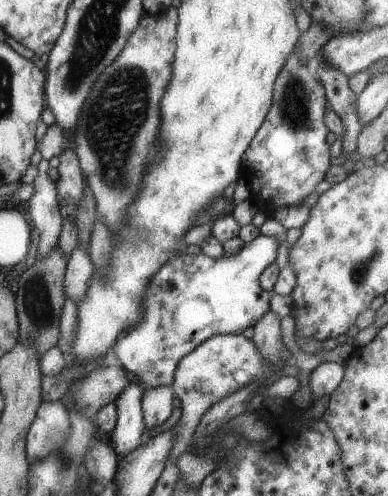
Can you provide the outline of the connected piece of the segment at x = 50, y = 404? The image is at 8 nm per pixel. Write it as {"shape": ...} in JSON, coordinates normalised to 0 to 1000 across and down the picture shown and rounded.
{"shape":[[[108,808],[67,879],[75,929],[116,921],[160,895],[175,875],[175,837],[152,808]]]}

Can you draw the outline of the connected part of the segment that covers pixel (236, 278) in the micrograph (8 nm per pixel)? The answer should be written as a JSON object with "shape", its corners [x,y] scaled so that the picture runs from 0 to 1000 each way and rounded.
{"shape":[[[665,474],[601,514],[559,520],[526,516],[521,510],[487,514],[464,508],[451,522],[420,532],[389,560],[387,577],[371,591],[366,617],[374,635],[358,655],[309,671],[286,708],[304,736],[358,764],[369,786],[384,780],[443,776],[446,754],[456,734],[492,710],[503,698],[528,690],[544,677],[564,673],[621,673],[637,657],[657,649],[693,623],[698,593],[680,589],[665,573],[668,556],[711,520],[716,496],[709,478]]]}

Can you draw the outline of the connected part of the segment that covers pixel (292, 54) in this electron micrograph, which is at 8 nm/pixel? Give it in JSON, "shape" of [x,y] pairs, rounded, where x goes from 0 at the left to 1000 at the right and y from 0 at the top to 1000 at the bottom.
{"shape":[[[755,97],[735,117],[701,171],[698,212],[668,254],[642,296],[631,302],[631,337],[616,347],[631,363],[647,401],[668,421],[688,403],[701,403],[698,417],[714,419],[719,411],[732,417],[776,413],[776,407],[809,383],[809,377],[835,359],[851,335],[848,294],[840,274],[848,262],[838,256],[835,234],[845,224],[845,204],[832,173],[807,157],[789,125],[765,117],[765,101]]]}

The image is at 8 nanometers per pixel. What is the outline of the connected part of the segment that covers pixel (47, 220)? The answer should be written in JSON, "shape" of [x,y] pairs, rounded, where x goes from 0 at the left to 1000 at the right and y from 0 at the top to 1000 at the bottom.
{"shape":[[[108,319],[93,335],[93,355],[82,369],[85,385],[70,405],[88,470],[101,470],[93,520],[113,518],[147,492],[160,452],[142,369],[126,361],[126,343],[124,325]]]}

